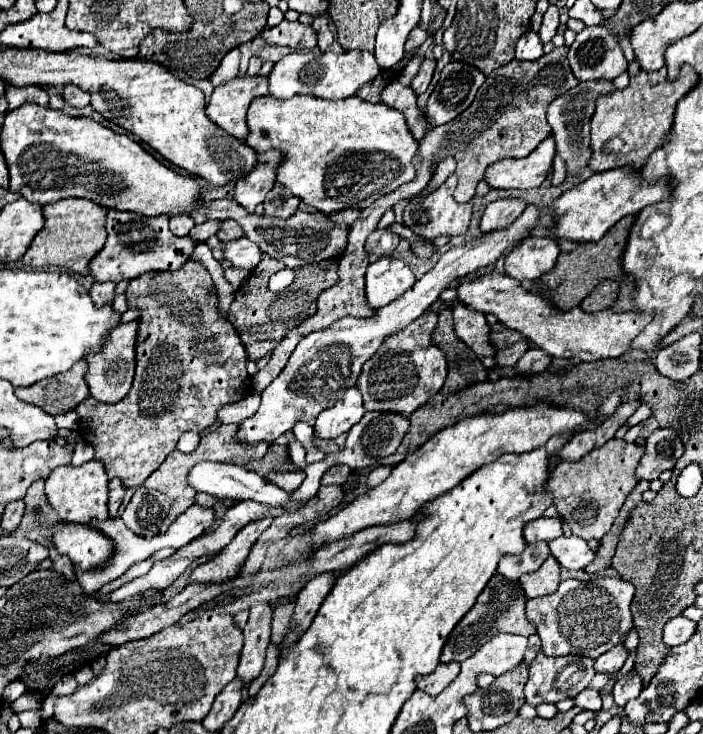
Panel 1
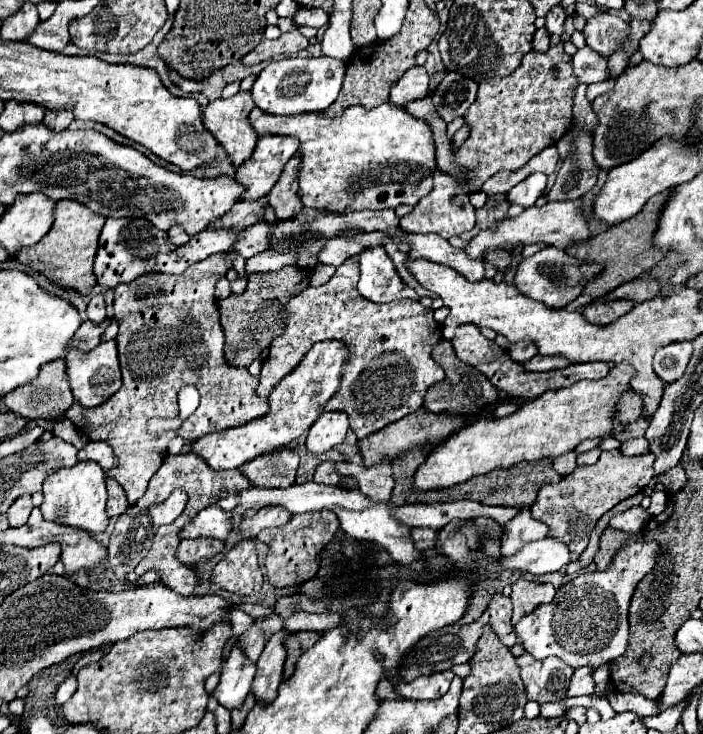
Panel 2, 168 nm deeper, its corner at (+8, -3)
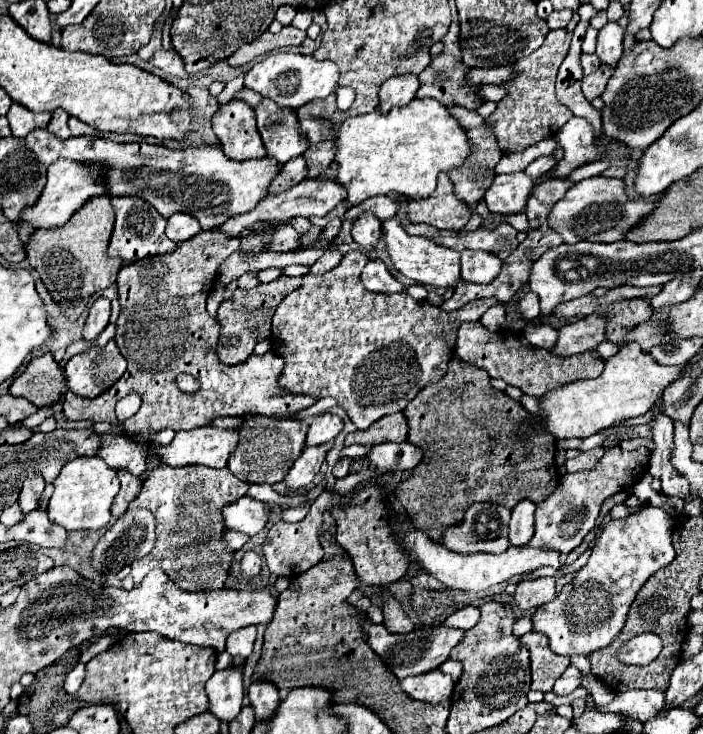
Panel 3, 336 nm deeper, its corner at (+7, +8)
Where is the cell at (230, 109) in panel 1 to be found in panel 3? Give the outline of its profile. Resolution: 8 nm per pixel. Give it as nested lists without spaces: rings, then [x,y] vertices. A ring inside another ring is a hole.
[[[242,100],[220,106],[212,118],[212,130],[230,160],[244,162],[266,156],[266,148],[256,130],[254,110]]]

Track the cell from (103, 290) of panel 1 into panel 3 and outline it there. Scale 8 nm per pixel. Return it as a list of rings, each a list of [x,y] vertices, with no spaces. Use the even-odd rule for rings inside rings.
[[[98,298],[86,316],[82,338],[96,340],[102,334],[102,330],[108,326],[108,320],[110,320],[110,300]]]

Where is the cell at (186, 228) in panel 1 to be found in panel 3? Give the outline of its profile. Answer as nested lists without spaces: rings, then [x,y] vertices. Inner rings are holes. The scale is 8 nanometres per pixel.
[[[174,212],[168,216],[168,226],[166,226],[166,236],[174,242],[184,242],[196,236],[202,230],[198,220],[190,214],[184,212]]]

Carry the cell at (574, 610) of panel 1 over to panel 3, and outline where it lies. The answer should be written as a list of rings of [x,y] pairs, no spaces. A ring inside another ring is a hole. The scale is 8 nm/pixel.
[[[642,506],[640,512],[622,520],[610,520],[594,544],[590,560],[576,578],[532,616],[534,630],[546,634],[550,648],[560,656],[586,656],[608,646],[624,628],[630,604],[644,582],[676,556],[672,546],[672,516],[654,506]]]

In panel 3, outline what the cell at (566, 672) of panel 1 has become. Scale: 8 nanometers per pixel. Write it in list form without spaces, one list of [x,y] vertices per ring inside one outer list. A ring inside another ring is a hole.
[[[528,632],[522,638],[522,644],[528,646],[530,650],[530,664],[532,664],[532,690],[540,692],[550,692],[558,676],[568,668],[570,658],[568,656],[558,656],[550,650],[548,640],[540,632]]]

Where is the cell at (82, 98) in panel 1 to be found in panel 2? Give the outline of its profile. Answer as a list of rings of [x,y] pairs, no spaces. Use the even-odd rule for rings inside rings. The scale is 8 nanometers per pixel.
[[[47,109],[43,121],[45,121],[49,127],[53,127],[55,131],[63,131],[63,129],[69,127],[69,123],[71,123],[73,119],[75,119],[75,117],[73,117],[73,111],[71,111],[71,109]]]

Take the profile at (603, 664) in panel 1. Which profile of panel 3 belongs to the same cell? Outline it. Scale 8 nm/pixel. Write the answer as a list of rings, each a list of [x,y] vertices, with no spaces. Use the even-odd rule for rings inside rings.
[[[568,666],[566,672],[556,680],[552,692],[558,696],[568,696],[570,692],[574,692],[580,686],[580,670],[574,666]]]

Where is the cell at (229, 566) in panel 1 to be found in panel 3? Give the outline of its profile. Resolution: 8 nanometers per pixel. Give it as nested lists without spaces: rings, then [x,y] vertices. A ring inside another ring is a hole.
[[[334,440],[320,446],[306,446],[302,450],[302,454],[298,456],[298,460],[294,462],[294,466],[284,478],[284,482],[290,486],[290,492],[298,488],[306,488],[314,480],[314,476],[320,472],[320,466],[326,454],[332,450],[332,446],[334,446]]]

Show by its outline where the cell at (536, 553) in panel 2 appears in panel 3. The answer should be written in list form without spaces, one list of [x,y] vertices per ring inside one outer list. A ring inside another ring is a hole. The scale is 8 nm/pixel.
[[[406,516],[396,518],[396,534],[398,534],[398,538],[402,538],[404,550],[410,552],[412,556],[416,556],[416,560],[422,564],[422,568],[428,574],[436,576],[446,588],[456,588],[456,590],[466,590],[466,592],[484,592],[486,588],[490,588],[494,584],[506,582],[512,576],[532,572],[532,570],[542,568],[542,566],[552,566],[556,570],[562,568],[560,554],[542,552],[540,548],[528,548],[528,546],[526,548],[510,546],[502,554],[458,554],[458,552],[448,550],[446,546],[442,546],[438,542],[430,542],[430,538],[426,538],[424,532],[418,532]]]

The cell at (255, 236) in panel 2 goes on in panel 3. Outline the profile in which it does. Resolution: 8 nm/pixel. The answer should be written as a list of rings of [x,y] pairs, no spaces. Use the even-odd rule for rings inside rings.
[[[282,224],[274,230],[274,244],[270,246],[270,250],[274,252],[292,252],[300,248],[300,234],[290,226],[290,224]]]

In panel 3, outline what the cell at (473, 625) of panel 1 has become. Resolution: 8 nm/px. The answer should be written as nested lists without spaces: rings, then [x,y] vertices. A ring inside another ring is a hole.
[[[364,616],[364,624],[366,624],[366,632],[370,634],[368,638],[368,644],[370,648],[382,656],[384,664],[396,674],[398,680],[406,678],[406,676],[418,676],[418,674],[424,674],[424,672],[430,672],[434,668],[438,668],[442,662],[448,660],[450,656],[450,650],[462,640],[464,632],[462,630],[456,630],[456,628],[446,628],[446,626],[436,626],[432,628],[430,634],[426,632],[418,632],[418,630],[412,630],[408,634],[392,634],[388,632],[382,624],[372,624],[368,622],[368,618]]]

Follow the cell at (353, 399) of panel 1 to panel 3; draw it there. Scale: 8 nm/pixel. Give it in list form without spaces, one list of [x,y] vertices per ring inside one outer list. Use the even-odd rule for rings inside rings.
[[[324,412],[320,416],[316,416],[310,424],[308,436],[306,436],[306,446],[318,446],[318,444],[326,444],[332,438],[338,436],[338,432],[342,430],[342,418],[338,414],[330,414]]]

